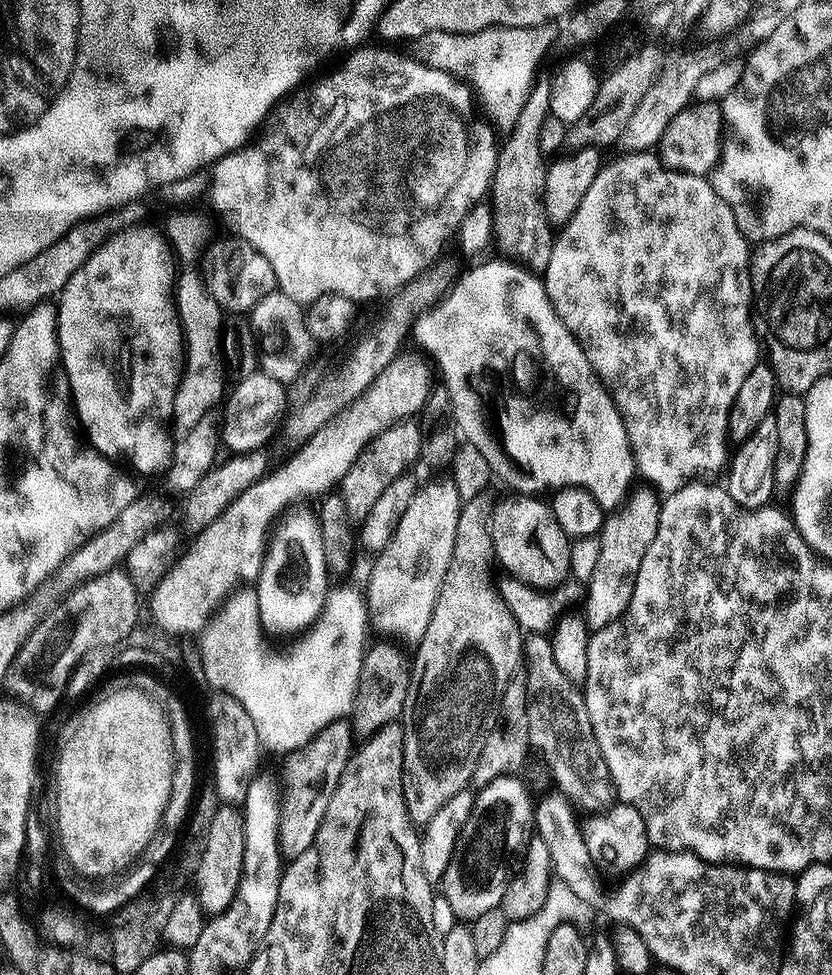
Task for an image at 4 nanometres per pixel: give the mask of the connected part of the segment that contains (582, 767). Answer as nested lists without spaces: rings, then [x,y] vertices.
[[[528,634],[524,636],[524,658],[522,661],[526,671],[523,673],[526,682],[526,722],[528,723],[528,743],[533,749],[540,751],[552,780],[557,784],[559,795],[565,801],[586,812],[599,814],[614,804],[617,799],[616,788],[612,785],[610,770],[606,766],[606,758],[602,758],[602,750],[598,750],[598,742],[592,733],[590,718],[586,714],[583,691],[562,674],[558,662],[554,662],[552,641],[544,634]]]

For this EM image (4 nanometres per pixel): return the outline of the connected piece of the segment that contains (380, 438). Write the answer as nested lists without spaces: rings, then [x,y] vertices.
[[[409,418],[391,424],[389,428],[382,430],[382,434],[378,434],[369,442],[362,450],[362,454],[358,454],[354,466],[350,466],[350,470],[338,485],[338,492],[344,497],[345,512],[349,521],[364,521],[374,506],[374,502],[382,498],[386,486],[390,486],[394,478],[405,475],[411,469],[408,467],[420,460],[422,428],[419,423],[416,425],[416,422],[415,419]]]

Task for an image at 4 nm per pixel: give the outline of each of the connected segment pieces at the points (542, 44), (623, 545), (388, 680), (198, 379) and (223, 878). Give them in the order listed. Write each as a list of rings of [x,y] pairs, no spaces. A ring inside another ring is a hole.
[[[549,22],[525,28],[487,28],[470,34],[428,32],[414,42],[414,56],[434,70],[445,72],[453,81],[465,80],[480,95],[493,126],[500,134],[507,134],[518,120],[536,66],[552,43],[558,40],[556,26]]]
[[[633,487],[619,509],[605,519],[598,533],[600,553],[594,574],[586,582],[588,597],[584,600],[583,619],[592,630],[607,628],[630,606],[630,594],[634,594],[634,582],[638,578],[638,566],[642,566],[642,554],[654,542],[654,530],[658,530],[661,497],[651,487]]]
[[[380,642],[384,644],[376,644],[367,649],[362,662],[362,670],[358,678],[358,686],[356,687],[356,697],[352,703],[352,711],[350,713],[350,723],[352,731],[357,737],[367,738],[372,736],[382,726],[391,724],[401,719],[400,715],[404,712],[404,703],[408,700],[408,668],[410,672],[410,664],[404,661],[404,656],[395,648],[395,643]]]
[[[199,279],[196,280],[190,281],[189,284],[179,283],[174,296],[174,306],[183,332],[184,345],[182,373],[172,403],[172,432],[178,438],[188,434],[204,416],[209,415],[214,404],[218,400],[220,402],[225,393],[222,364],[224,358],[221,351],[224,312],[216,300],[207,293],[205,285]]]
[[[236,806],[217,807],[214,822],[206,834],[202,858],[196,867],[194,877],[194,895],[200,903],[205,917],[211,918],[225,912],[238,890],[240,875],[244,869],[244,818],[241,809]]]

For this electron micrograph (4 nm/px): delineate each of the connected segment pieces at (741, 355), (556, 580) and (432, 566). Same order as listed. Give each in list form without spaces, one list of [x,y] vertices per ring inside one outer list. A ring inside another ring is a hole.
[[[653,151],[632,152],[629,154],[620,154],[613,164],[605,163],[601,167],[600,172],[594,178],[594,182],[590,182],[590,190],[586,190],[586,198],[582,198],[582,202],[578,202],[578,210],[574,210],[574,214],[559,229],[560,237],[551,241],[552,249],[550,250],[550,258],[546,270],[542,273],[544,289],[548,295],[548,301],[552,304],[556,316],[566,326],[566,330],[571,336],[576,338],[577,344],[584,352],[586,358],[590,362],[590,366],[596,371],[596,376],[600,379],[600,383],[604,385],[617,411],[620,412],[620,418],[624,423],[624,430],[628,435],[628,444],[632,448],[632,457],[636,463],[637,473],[641,477],[645,476],[647,483],[651,485],[657,493],[667,494],[676,492],[679,488],[684,487],[689,482],[695,481],[699,472],[704,472],[712,464],[712,452],[716,452],[723,446],[726,441],[726,433],[728,431],[728,411],[732,409],[734,398],[738,398],[738,390],[742,387],[742,382],[746,378],[746,374],[750,374],[750,370],[754,370],[754,366],[758,363],[762,356],[762,349],[759,340],[756,339],[756,331],[752,328],[752,279],[750,278],[750,244],[744,239],[742,230],[738,226],[738,222],[734,218],[734,214],[726,202],[722,202],[722,198],[718,198],[718,194],[714,191],[711,183],[703,176],[695,176],[694,174],[686,174],[685,172],[675,172],[673,168],[668,168],[659,160],[659,157]]]
[[[520,494],[516,500],[504,500],[492,509],[490,527],[492,550],[495,559],[505,568],[505,573],[521,580],[532,588],[556,590],[570,576],[570,538],[554,518],[551,507],[543,499]]]
[[[451,478],[421,483],[414,498],[410,498],[410,506],[406,506],[406,514],[402,514],[402,522],[398,522],[390,542],[386,542],[381,552],[375,553],[373,560],[376,561],[366,587],[366,603],[371,627],[384,635],[381,637],[405,636],[415,641],[426,634],[438,590],[442,590],[446,570],[450,570],[461,503]]]

